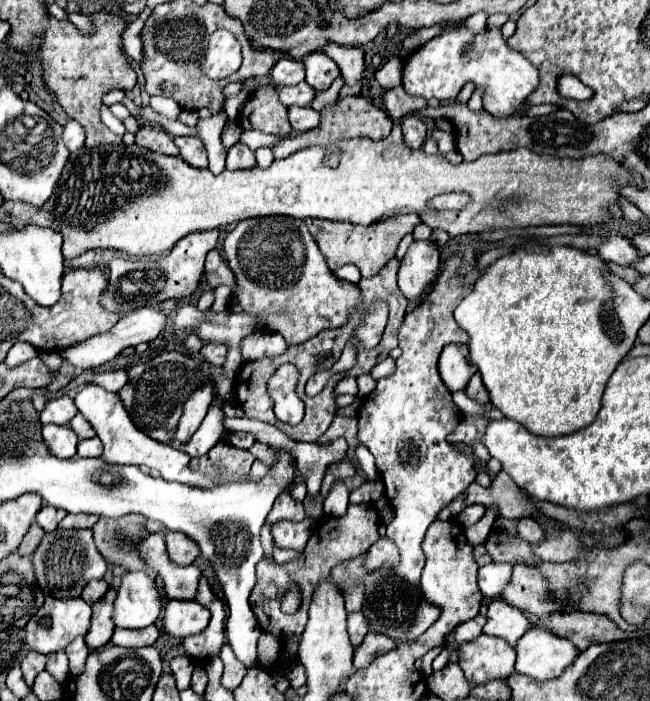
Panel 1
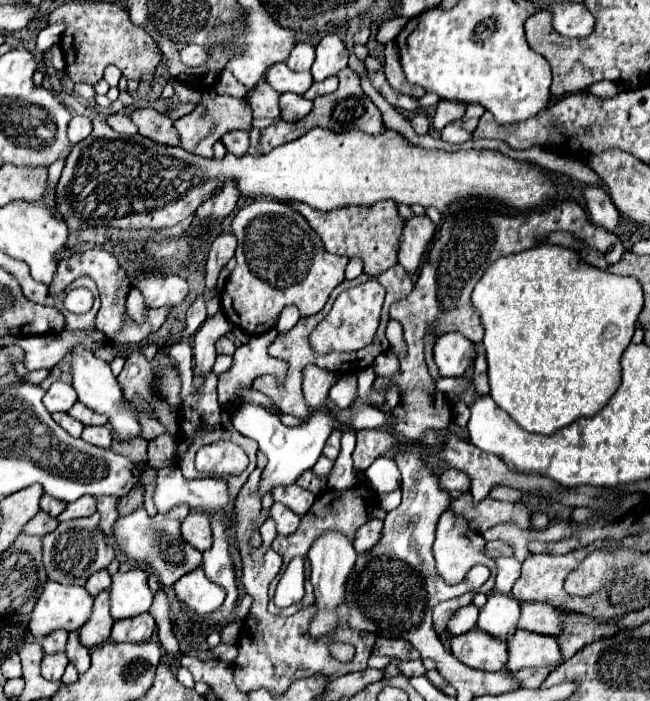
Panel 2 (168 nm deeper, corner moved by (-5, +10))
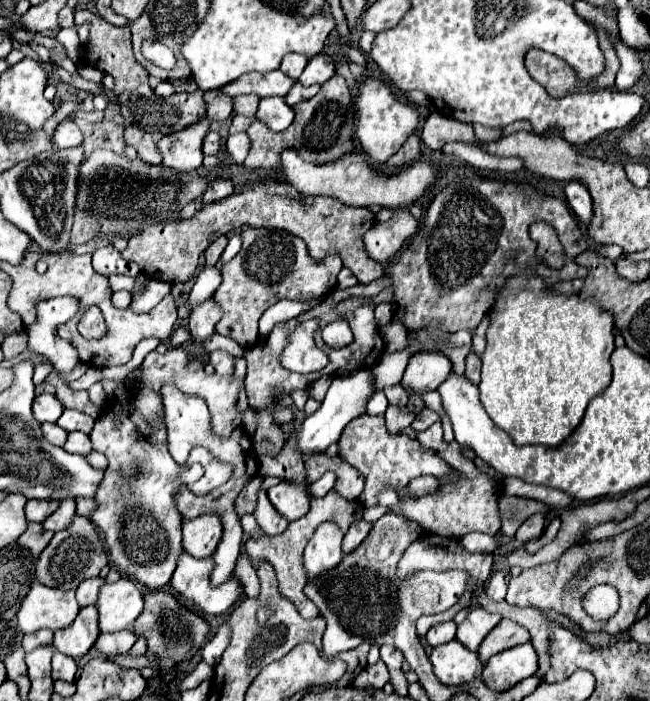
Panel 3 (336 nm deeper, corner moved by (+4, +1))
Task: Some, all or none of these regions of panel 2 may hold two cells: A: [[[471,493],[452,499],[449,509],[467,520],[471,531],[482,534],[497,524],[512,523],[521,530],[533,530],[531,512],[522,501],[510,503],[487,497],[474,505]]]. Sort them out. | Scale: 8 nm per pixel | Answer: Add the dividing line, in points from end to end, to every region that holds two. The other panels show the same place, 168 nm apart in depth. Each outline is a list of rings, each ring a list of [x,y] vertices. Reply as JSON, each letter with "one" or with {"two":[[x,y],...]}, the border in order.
{"A":"one"}

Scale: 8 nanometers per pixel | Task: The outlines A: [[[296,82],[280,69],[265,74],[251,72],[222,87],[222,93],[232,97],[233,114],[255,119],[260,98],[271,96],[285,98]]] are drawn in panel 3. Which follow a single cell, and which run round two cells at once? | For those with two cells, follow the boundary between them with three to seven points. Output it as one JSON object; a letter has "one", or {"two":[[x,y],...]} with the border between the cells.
{"A":{"two":[[232,97],[235,94],[244,93],[254,93],[260,97]]}}

